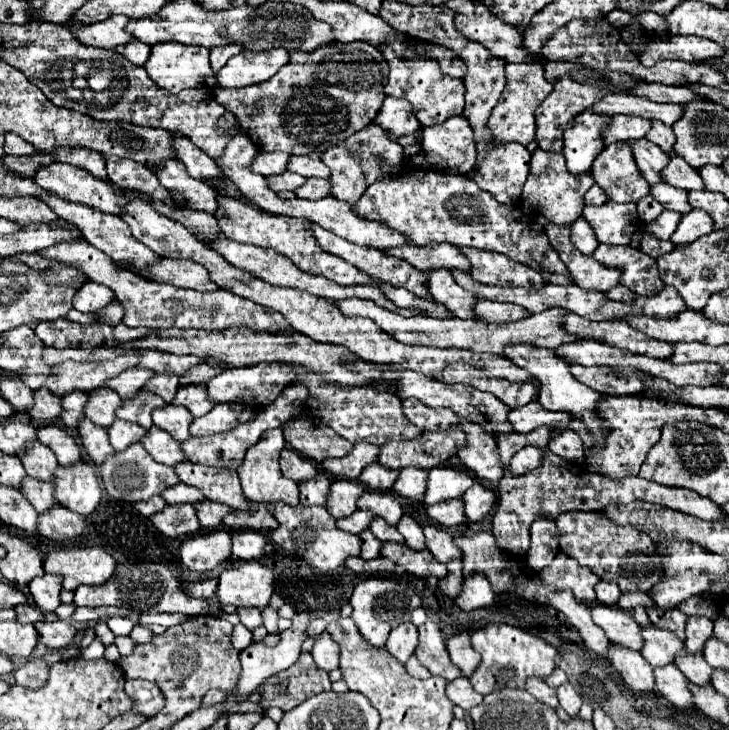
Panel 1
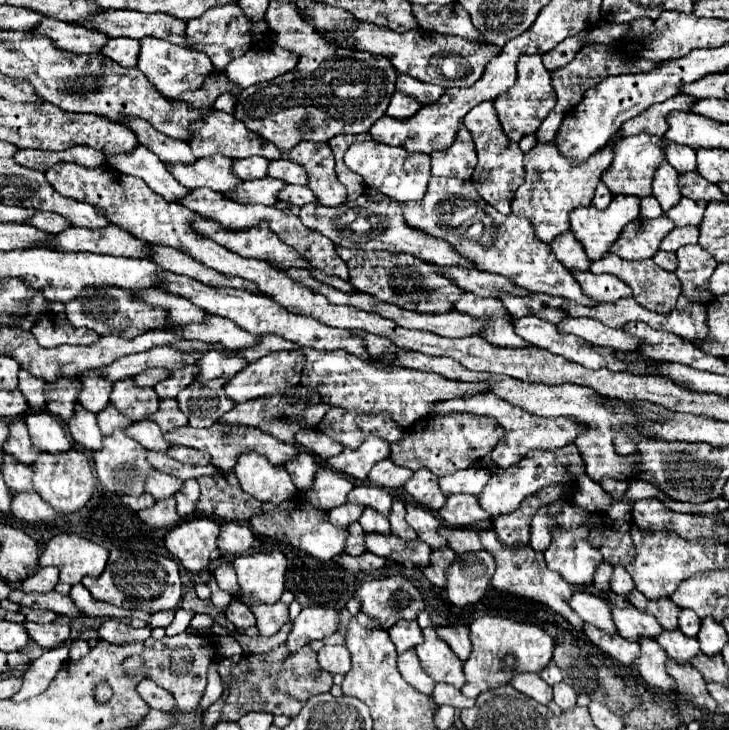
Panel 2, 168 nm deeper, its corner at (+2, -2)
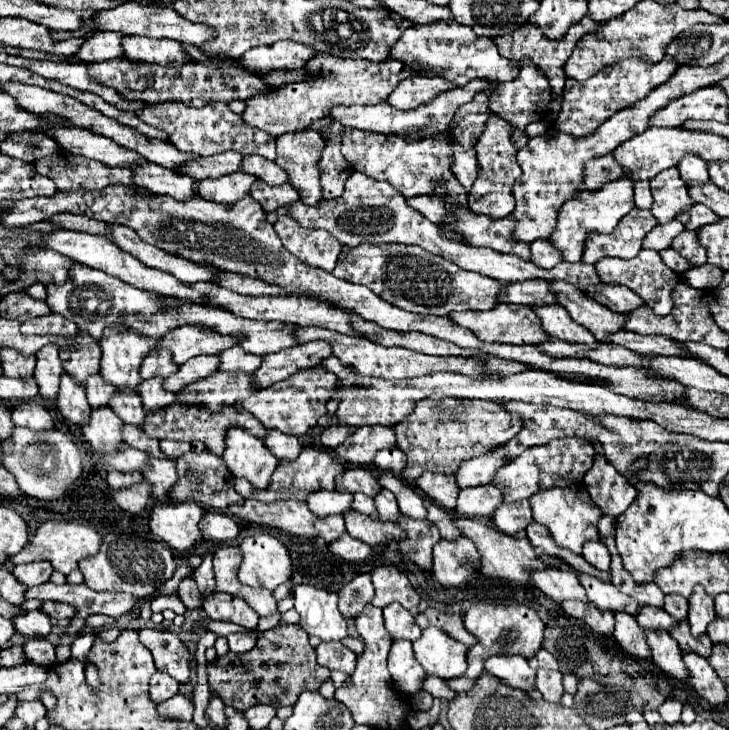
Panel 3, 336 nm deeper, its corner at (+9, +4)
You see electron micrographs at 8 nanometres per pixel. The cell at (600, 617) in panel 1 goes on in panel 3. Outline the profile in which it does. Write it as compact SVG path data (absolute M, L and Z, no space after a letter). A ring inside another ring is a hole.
M546 568L544 572L534 572L532 582L536 588L540 588L548 598L562 604L566 600L580 600L588 602L584 594L584 586L580 586L580 580L570 568Z

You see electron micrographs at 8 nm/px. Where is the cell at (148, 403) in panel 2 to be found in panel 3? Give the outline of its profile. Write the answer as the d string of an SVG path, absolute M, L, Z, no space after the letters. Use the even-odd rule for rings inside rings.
M116 328L106 330L102 346L102 362L100 362L100 376L116 386L118 390L136 392L140 384L138 368L142 360L154 350L154 338L140 338L132 330Z

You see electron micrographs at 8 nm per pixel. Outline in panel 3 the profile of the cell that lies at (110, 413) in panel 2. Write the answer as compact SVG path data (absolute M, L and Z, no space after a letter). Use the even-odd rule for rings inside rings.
M96 374L94 378L88 378L88 382L86 382L86 396L94 410L100 406L108 406L114 392L116 392L116 388L112 384L106 384L100 378L100 374Z

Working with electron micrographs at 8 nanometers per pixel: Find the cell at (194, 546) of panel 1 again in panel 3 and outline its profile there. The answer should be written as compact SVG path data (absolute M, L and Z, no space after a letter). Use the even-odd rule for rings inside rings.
M196 502L156 504L150 512L150 530L174 552L186 554L198 542L202 542L202 534L198 528L202 516L204 508Z

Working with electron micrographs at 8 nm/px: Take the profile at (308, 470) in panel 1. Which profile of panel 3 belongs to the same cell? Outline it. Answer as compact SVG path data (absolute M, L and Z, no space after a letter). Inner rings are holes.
M176 400L172 406L156 412L156 414L148 414L146 420L144 420L142 430L150 438L156 438L156 440L164 440L164 438L168 438L168 440L186 440L186 442L200 440L200 442L204 442L208 452L212 452L216 456L222 456L226 432L232 426L242 428L242 430L246 430L246 432L250 432L258 438L266 436L264 426L260 426L260 422L252 414L248 414L246 410L234 410L232 406L226 406L220 412L206 412L202 408L196 408L196 406L186 406L186 402L180 402L180 400Z

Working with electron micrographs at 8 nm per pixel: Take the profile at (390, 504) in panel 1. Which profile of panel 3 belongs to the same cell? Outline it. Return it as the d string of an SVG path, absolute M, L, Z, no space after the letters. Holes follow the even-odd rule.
M350 468L336 478L336 490L350 492L350 494L364 492L374 498L382 490L382 486L378 484L376 476L368 468Z

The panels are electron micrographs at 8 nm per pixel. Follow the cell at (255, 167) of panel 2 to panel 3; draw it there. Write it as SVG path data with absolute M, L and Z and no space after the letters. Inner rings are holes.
M224 152L216 156L206 156L188 162L184 168L180 168L180 174L188 174L190 178L204 180L204 178L220 178L224 174L232 174L240 170L240 162L244 156L240 152Z

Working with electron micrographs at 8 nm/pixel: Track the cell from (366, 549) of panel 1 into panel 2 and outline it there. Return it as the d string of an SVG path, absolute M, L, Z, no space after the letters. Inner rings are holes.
M359 522L351 524L347 528L349 536L347 536L347 546L345 546L345 554L351 554L351 556L361 556L365 552L365 532L361 528Z

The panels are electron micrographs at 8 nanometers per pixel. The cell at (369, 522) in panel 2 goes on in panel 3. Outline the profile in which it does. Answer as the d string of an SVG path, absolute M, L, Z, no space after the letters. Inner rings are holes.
M354 494L354 504L352 504L352 510L360 512L360 514L366 514L366 516L378 516L376 514L376 506L374 506L374 500L366 494Z

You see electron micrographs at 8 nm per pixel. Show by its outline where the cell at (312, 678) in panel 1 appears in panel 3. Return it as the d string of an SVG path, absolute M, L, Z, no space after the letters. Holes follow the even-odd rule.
M276 626L268 632L262 632L256 646L248 654L252 656L252 660L248 660L252 662L248 664L248 668L246 668L246 658L250 656L242 656L242 654L236 656L236 668L220 668L218 662L208 664L210 692L214 694L222 692L220 696L222 702L240 712L256 704L294 706L300 692L318 690L320 684L330 678L330 670L318 666L316 652L308 644L308 634L300 630L300 626ZM236 676L238 680L232 680ZM242 682L250 682L250 688L240 688Z

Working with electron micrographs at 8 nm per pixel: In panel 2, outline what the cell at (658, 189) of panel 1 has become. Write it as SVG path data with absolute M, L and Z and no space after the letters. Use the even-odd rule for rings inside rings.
M681 198L681 202L667 212L667 218L671 218L675 226L699 226L703 220L705 208L707 208L707 202Z

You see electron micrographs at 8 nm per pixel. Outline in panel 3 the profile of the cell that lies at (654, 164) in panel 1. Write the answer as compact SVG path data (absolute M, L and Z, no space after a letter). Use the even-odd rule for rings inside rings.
M674 166L668 170L662 170L656 178L652 178L650 186L654 196L652 214L660 224L674 220L678 212L688 210L692 206L692 198L688 196L688 186L680 178L678 168Z

